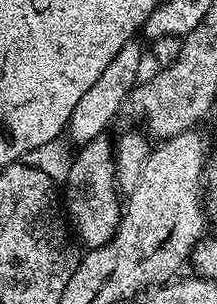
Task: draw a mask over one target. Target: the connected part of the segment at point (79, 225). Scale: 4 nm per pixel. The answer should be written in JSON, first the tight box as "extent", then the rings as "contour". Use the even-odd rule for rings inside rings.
{"extent":[63,135,123,250],"contour":[[[105,135],[96,137],[78,148],[63,189],[63,207],[68,222],[80,244],[88,250],[105,246],[114,237],[121,221],[123,207],[114,175],[115,147],[107,138]]]}

